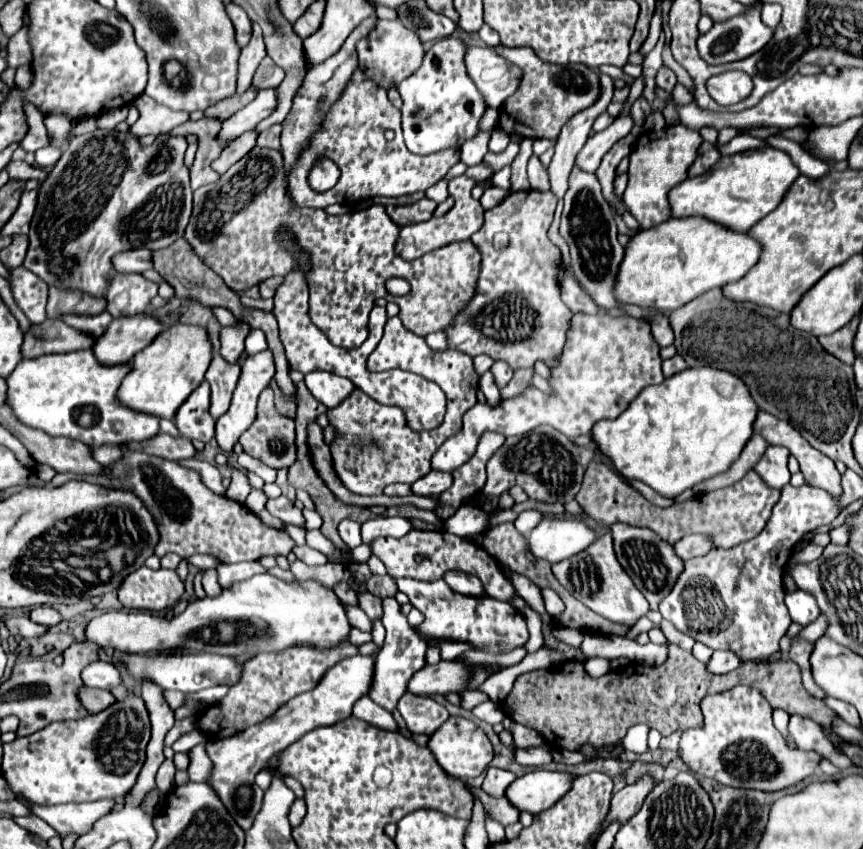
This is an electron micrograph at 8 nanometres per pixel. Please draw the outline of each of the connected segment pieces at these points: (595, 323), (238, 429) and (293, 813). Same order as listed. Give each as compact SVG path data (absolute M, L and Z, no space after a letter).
M573 314L567 330L565 346L557 364L551 368L549 384L553 394L545 394L533 384L515 398L501 400L497 406L475 404L463 416L463 428L459 434L445 440L435 452L431 464L435 470L453 472L465 464L479 444L485 432L499 432L503 436L517 436L537 426L553 426L569 440L587 434L597 420L617 418L627 404L649 384L661 384L665 380L661 372L659 344L651 334L651 326L639 318L613 318L607 314Z
M263 350L259 354L253 354L245 360L245 364L241 366L241 376L239 376L239 382L237 382L237 388L233 392L233 398L231 398L231 406L229 410L217 420L217 426L215 426L215 440L219 442L219 446L229 452L233 450L233 444L239 440L239 436L253 424L255 416L257 416L257 398L261 394L261 390L271 382L275 374L275 364L273 364L273 356L271 356L271 350Z
M297 798L293 802L288 815L291 826L293 828L299 826L303 816L305 816L305 802L303 802L303 798Z

